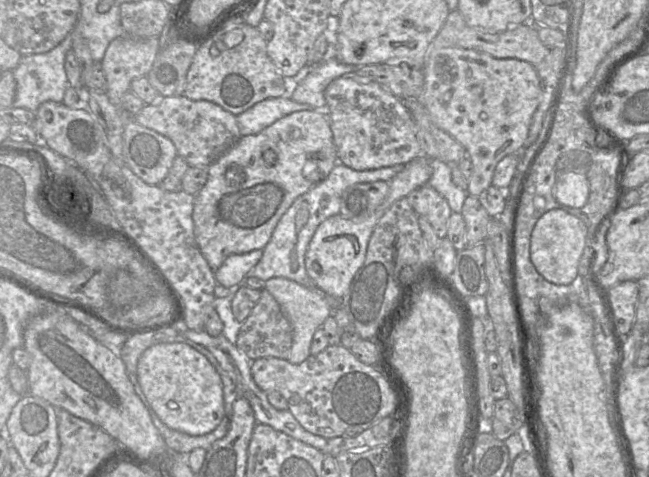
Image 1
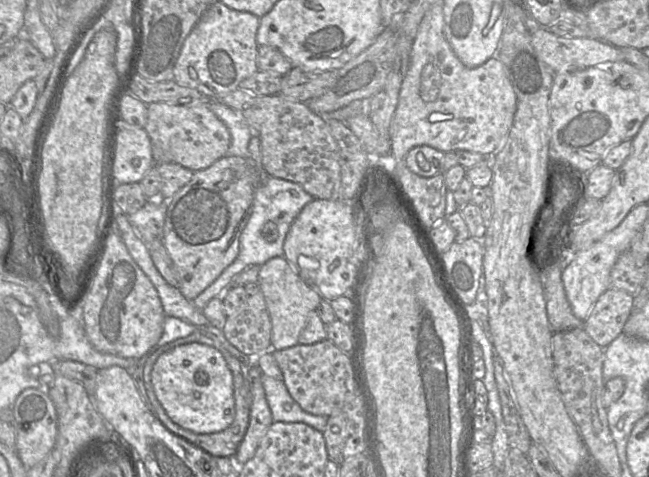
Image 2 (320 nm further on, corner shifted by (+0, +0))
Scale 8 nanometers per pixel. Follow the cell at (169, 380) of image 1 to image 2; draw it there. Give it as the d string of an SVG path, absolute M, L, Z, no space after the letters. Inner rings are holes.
M190 342L163 353L155 362L151 381L169 418L196 434L217 433L235 418L233 376L222 353L209 345Z

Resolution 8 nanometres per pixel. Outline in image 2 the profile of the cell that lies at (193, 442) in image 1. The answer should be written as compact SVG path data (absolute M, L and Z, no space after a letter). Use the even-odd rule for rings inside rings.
M158 348L157 351L153 353L146 361L143 369L143 376L144 376L144 383L145 383L148 396L155 409L155 415L168 430L184 438L185 440L192 443L193 445L196 445L197 447L203 449L205 452L207 452L213 457L233 457L236 454L239 444L241 443L249 425L249 408L248 408L247 394L245 393L243 373L241 371L241 364L239 365L239 361L236 358L235 354L231 354L228 350L221 350L220 352L225 358L227 365L231 370L231 373L233 376L234 399L235 399L235 418L231 423L231 425L221 432L208 433L208 434L196 434L180 427L169 418L169 416L167 415L167 413L165 412L164 408L162 407L162 405L160 404L159 400L155 395L152 381L151 381L151 372L152 372L153 366L157 361L157 359L161 356L160 348Z

